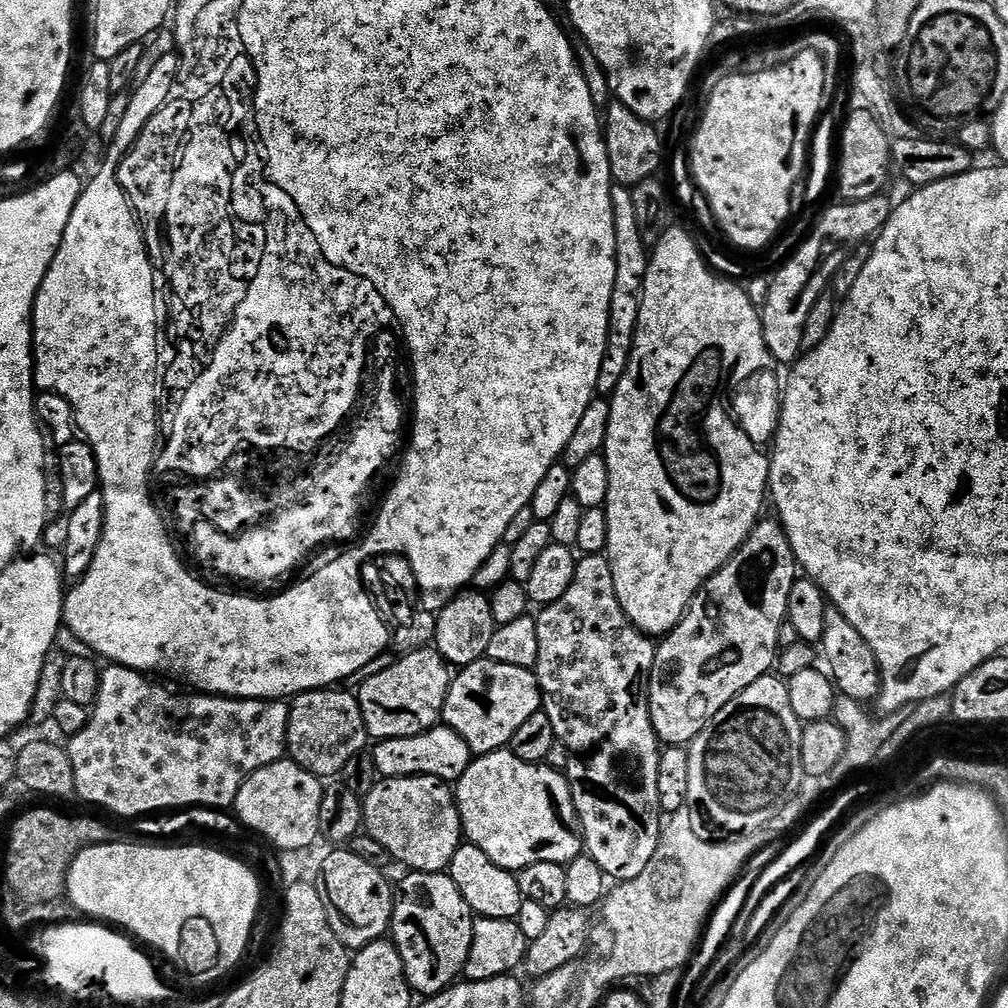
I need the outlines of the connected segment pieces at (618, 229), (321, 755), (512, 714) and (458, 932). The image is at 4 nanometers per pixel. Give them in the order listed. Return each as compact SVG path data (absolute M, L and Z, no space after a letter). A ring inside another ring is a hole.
M613 183L612 209L616 239L616 273L614 274L614 294L610 298L610 326L606 338L606 354L602 358L602 370L598 370L596 383L597 393L604 398L611 397L618 382L622 382L622 374L626 374L626 366L630 362L640 313L640 295L644 292L644 279L650 259L649 245L645 244L638 230L638 213L634 211L631 187Z
M340 686L315 688L313 692L300 692L290 700L287 755L298 766L321 778L339 777L346 762L357 759L363 753L360 751L370 744L359 695L342 689Z
M487 658L467 664L452 677L444 703L443 723L456 731L470 746L473 754L498 752L511 745L514 734L522 727L530 714L541 711L542 697L540 683L536 681L533 669L522 666L506 666L502 662L494 662Z
M409 871L407 875L394 892L390 939L402 958L408 987L424 998L437 996L463 973L472 945L474 913L444 872Z

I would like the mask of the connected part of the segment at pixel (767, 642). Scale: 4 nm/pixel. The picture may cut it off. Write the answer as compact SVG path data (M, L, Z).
M771 518L761 519L756 525L756 529L748 536L746 543L732 555L728 563L723 564L711 578L704 583L703 589L696 593L692 604L688 607L688 611L676 623L675 628L667 633L659 641L656 657L654 658L654 666L652 673L648 679L648 705L650 706L650 718L654 730L658 734L658 738L668 746L687 746L692 743L695 736L704 729L706 722L710 722L710 718L714 718L714 714L718 714L718 710L722 710L722 706L726 706L726 702L733 700L738 694L742 694L742 690L746 690L746 686L750 686L750 682L758 682L758 678L769 675L773 671L774 665L778 660L779 649L779 630L782 629L784 623L788 619L788 603L790 602L790 590L792 589L793 580L798 576L798 565L796 555L790 546L790 542L786 538L784 528L780 525L779 519Z

